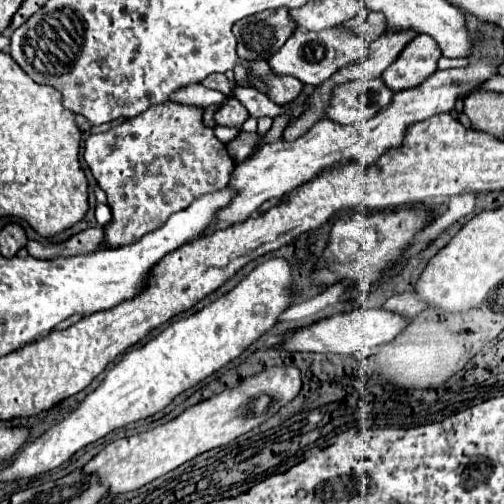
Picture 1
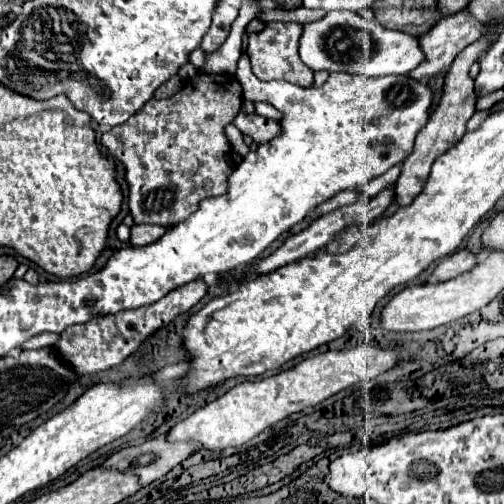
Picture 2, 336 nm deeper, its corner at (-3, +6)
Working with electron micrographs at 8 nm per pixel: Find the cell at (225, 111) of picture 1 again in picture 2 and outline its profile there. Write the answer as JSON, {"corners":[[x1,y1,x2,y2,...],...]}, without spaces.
{"corners":[[240,112,234,120,234,126,244,134,250,136,256,144,266,144,282,134,282,128,278,122,262,118,258,114,244,114]]}

